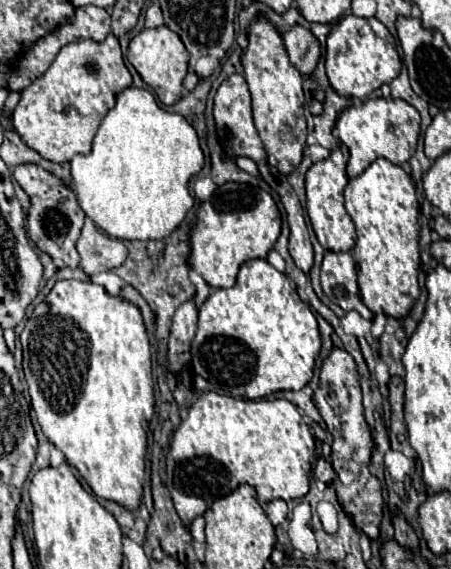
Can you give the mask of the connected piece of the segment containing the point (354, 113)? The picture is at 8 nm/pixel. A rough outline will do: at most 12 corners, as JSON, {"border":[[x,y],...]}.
{"border":[[403,99],[345,107],[333,135],[347,145],[347,175],[375,159],[405,163],[421,117]]}

